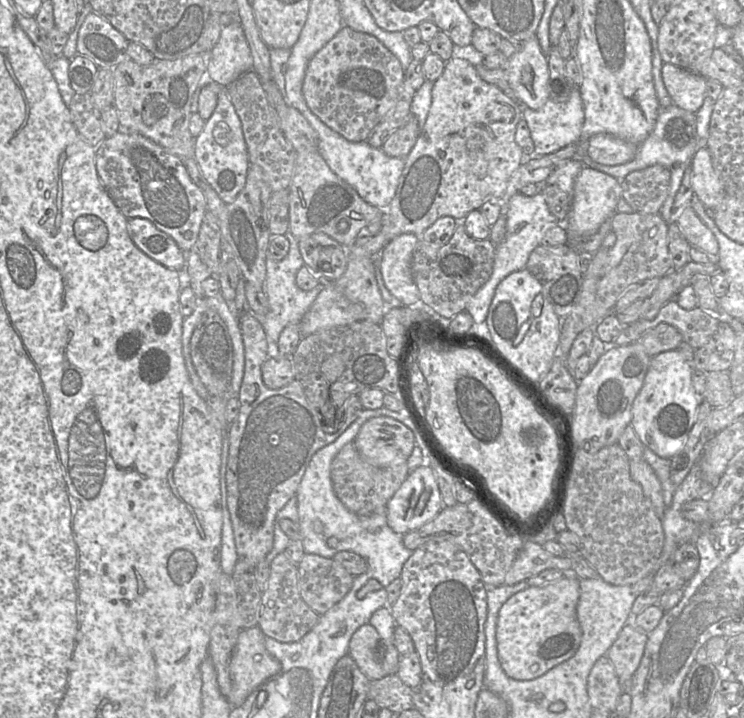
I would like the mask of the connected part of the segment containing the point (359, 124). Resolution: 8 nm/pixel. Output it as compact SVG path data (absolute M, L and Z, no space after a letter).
M343 26L338 34L309 61L302 93L309 109L329 128L348 141L364 142L394 108L404 73L399 59L375 36Z

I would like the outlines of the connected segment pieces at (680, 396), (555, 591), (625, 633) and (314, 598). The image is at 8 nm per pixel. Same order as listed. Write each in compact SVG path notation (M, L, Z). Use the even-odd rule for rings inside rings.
M677 350L651 357L642 388L633 401L630 424L642 444L661 458L671 459L682 450L696 421L701 398L692 384L693 369Z
M564 573L559 580L542 586L529 586L506 600L498 613L496 645L499 662L508 677L515 680L536 679L575 654L582 636L576 611L579 595L579 578L573 573Z
M630 621L608 650L606 656L614 665L621 683L631 682L644 654L647 640L648 634Z
M306 553L297 572L300 596L319 616L349 592L354 578L333 558Z

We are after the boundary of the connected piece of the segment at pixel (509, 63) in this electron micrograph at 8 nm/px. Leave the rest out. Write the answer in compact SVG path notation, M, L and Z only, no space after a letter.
M536 36L524 41L519 49L507 59L503 69L515 99L523 106L539 110L549 100L548 56L543 53Z

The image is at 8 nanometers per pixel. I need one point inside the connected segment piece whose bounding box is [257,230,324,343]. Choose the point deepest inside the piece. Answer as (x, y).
(288, 304)

